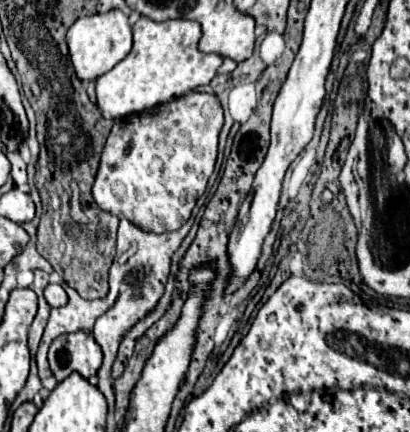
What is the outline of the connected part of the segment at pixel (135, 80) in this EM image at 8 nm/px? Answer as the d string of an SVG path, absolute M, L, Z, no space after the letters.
M140 16L140 20L132 26L132 32L134 46L130 54L96 80L98 108L106 118L124 118L148 110L156 104L180 98L188 90L208 84L222 64L222 56L204 54L198 50L202 26L194 20L176 18L154 22L146 16Z

